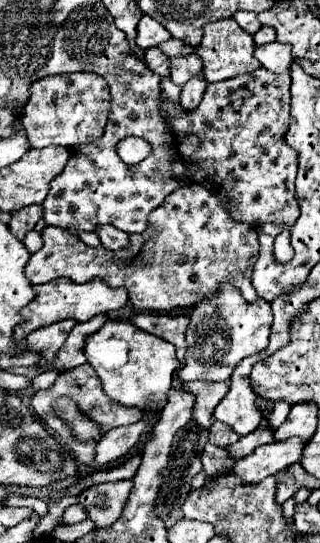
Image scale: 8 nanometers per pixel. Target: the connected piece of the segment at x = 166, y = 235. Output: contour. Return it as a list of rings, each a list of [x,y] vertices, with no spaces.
[[[199,183],[185,185],[173,191],[163,201],[163,205],[151,213],[151,227],[147,227],[147,231],[139,235],[129,235],[129,245],[119,251],[109,251],[103,245],[97,247],[85,245],[77,235],[53,225],[47,225],[41,237],[43,237],[43,247],[31,255],[25,267],[25,275],[33,285],[47,283],[55,277],[67,277],[73,279],[75,283],[101,279],[109,287],[125,287],[129,291],[129,303],[137,311],[149,311],[149,313],[169,313],[173,309],[187,309],[187,307],[191,309],[199,301],[215,297],[221,283],[231,283],[233,287],[237,287],[247,303],[259,299],[255,287],[251,285],[251,271],[259,255],[255,227],[245,221],[235,221],[229,211],[227,199],[209,191]]]

